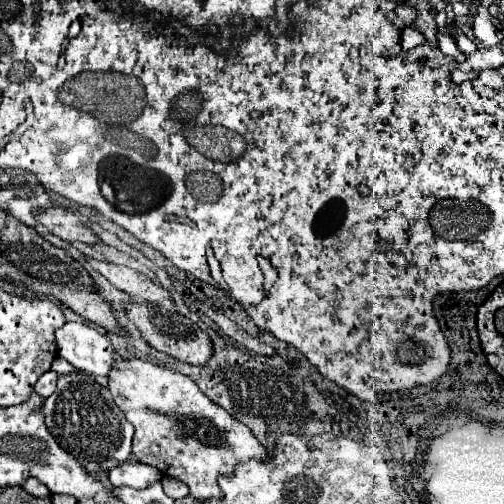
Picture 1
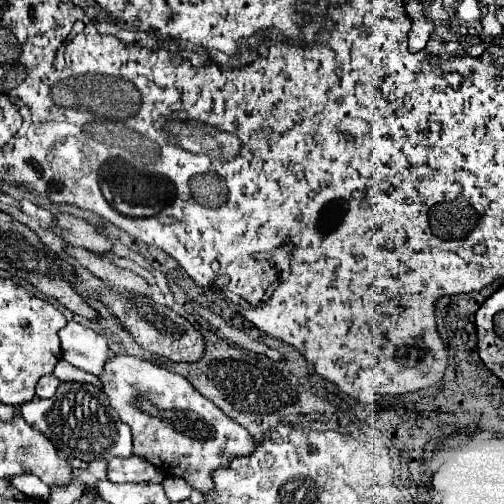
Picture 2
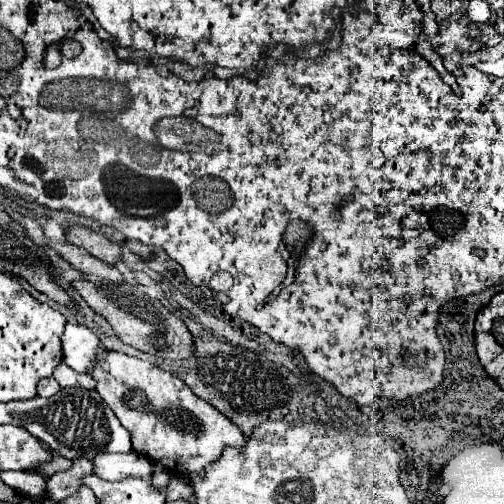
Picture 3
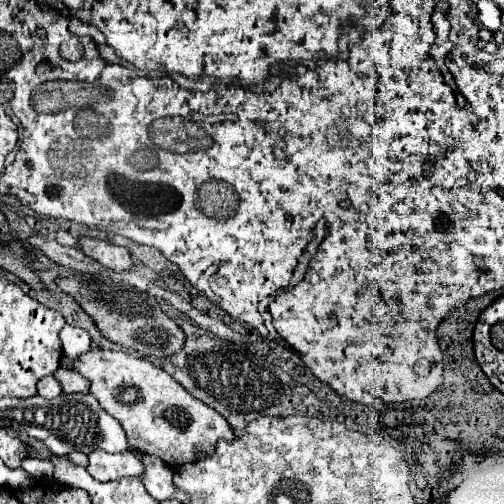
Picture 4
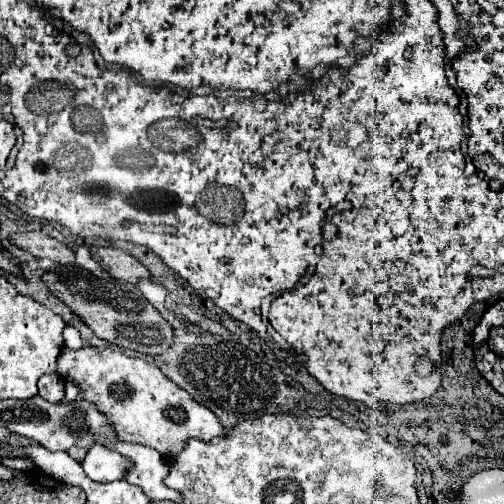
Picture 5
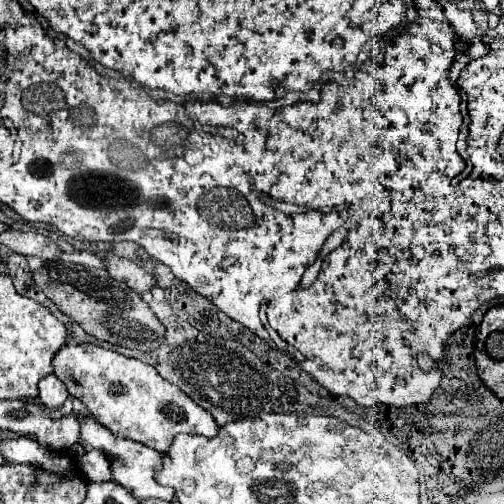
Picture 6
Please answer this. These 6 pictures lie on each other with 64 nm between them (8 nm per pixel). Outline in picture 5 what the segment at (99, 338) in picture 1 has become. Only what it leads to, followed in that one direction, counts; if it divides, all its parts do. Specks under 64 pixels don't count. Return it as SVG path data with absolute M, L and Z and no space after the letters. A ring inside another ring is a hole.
M66 326L64 328L64 346L68 346L68 348L72 348L72 350L78 350L78 348L82 348L86 342L80 338L80 332L76 330L76 328L72 328L72 326Z

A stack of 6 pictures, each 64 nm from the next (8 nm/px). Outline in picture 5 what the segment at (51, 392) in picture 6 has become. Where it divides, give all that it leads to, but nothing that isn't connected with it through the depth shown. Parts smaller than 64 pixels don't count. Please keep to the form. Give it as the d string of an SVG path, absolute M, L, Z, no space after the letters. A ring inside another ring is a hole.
M46 374L38 380L38 394L46 400L46 402L62 402L64 400L64 380L58 374Z

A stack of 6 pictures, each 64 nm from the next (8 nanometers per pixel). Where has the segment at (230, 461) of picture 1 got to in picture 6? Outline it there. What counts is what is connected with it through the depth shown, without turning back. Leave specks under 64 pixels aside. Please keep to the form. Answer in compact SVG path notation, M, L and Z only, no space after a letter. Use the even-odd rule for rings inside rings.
M66 344L52 360L54 374L66 384L70 396L78 398L90 414L116 436L144 442L164 452L176 434L202 434L212 438L218 430L212 416L194 404L178 386L164 380L150 364L106 350L98 344Z

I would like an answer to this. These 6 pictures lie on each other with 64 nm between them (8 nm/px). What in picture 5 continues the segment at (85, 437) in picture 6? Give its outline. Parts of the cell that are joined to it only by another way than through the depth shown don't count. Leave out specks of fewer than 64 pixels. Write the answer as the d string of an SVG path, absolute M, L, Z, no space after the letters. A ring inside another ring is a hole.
M116 442L110 444L108 448L132 462L132 466L124 472L124 480L128 484L142 488L142 492L150 500L180 502L180 494L164 486L164 476L168 474L168 462L156 450L140 444L128 444L128 442Z

